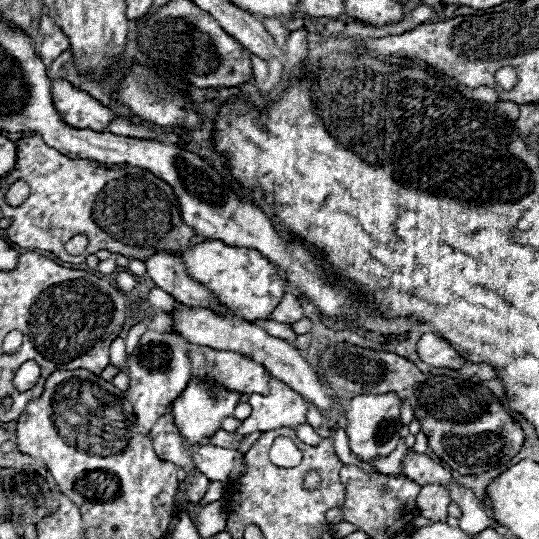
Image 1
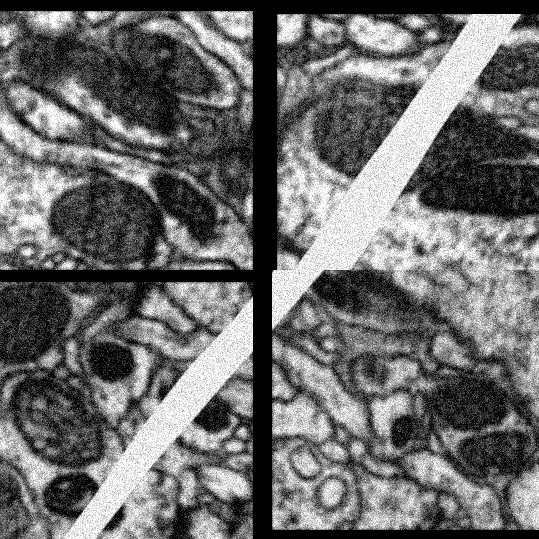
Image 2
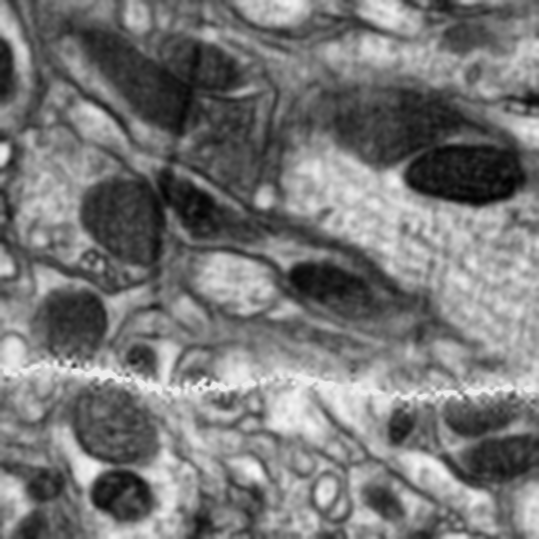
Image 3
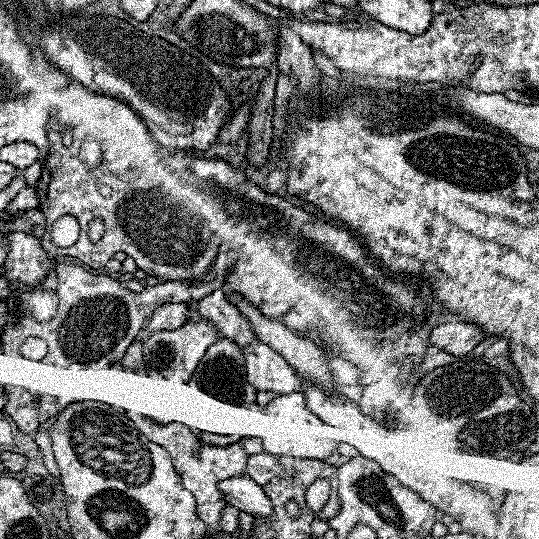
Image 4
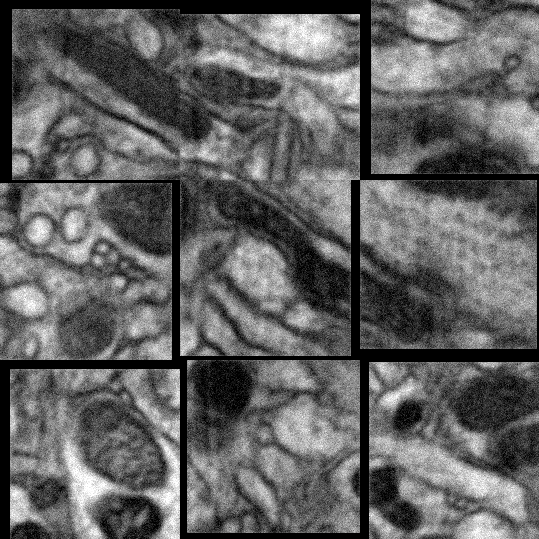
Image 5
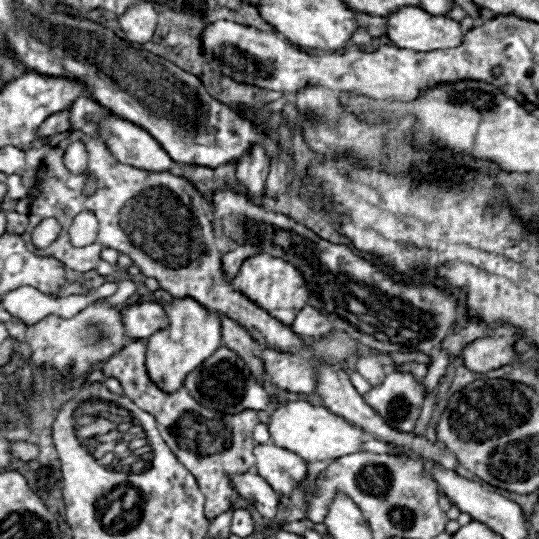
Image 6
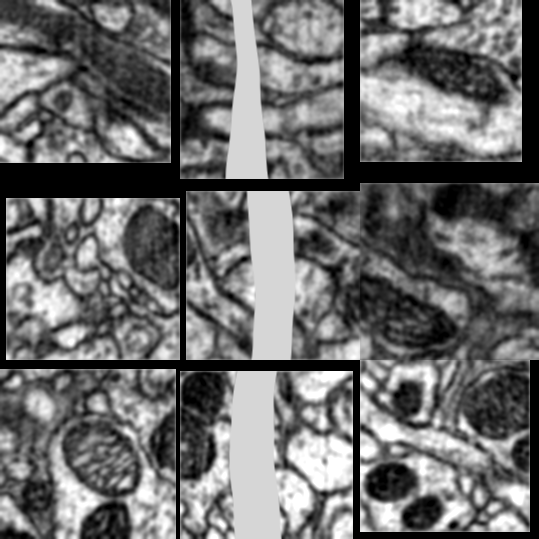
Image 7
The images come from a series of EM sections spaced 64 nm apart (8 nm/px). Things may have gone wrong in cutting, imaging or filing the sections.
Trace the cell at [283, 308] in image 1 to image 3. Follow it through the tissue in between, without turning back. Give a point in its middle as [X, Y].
[288, 311]

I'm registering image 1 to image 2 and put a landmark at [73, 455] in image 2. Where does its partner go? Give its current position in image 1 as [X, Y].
[106, 449]

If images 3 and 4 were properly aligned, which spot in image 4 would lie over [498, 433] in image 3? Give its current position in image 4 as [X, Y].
[480, 409]

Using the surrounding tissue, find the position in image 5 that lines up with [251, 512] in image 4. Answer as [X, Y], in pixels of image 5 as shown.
[254, 501]

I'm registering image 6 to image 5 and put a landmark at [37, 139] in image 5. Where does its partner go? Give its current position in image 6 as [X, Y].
[28, 134]

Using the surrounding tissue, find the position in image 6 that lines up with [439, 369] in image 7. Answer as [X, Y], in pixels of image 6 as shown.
[434, 377]

